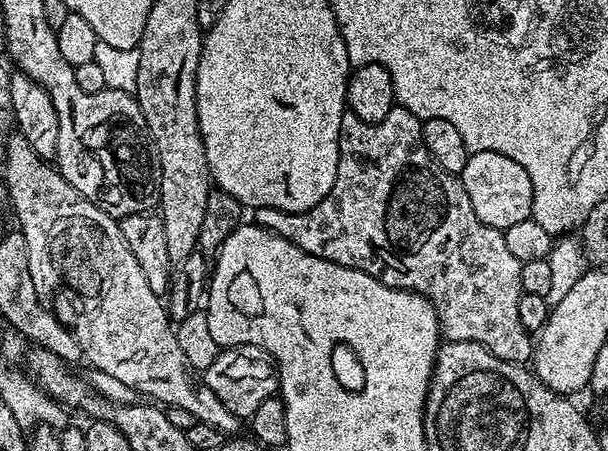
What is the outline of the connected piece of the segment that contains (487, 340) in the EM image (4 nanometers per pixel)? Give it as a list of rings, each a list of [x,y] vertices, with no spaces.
[[[396,106],[380,123],[366,123],[356,115],[344,114],[339,134],[339,164],[333,189],[308,211],[254,208],[254,226],[265,227],[285,237],[305,253],[357,269],[387,287],[398,287],[422,295],[431,302],[444,340],[473,341],[501,361],[530,364],[533,335],[521,325],[517,301],[521,301],[521,263],[505,246],[503,231],[490,227],[473,213],[473,201],[456,176],[438,167],[423,144],[423,124],[409,109]]]

